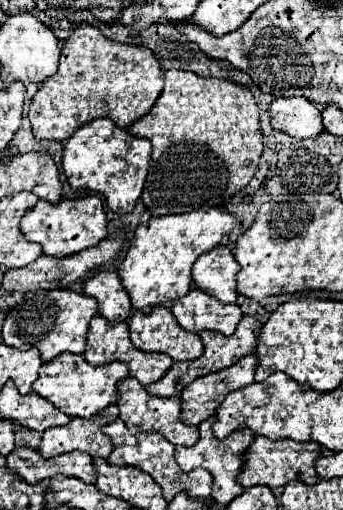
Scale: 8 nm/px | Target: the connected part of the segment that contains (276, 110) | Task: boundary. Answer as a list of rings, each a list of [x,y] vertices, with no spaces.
[[[274,98],[268,106],[270,124],[274,130],[290,134],[294,138],[316,138],[324,126],[320,110],[306,98]]]

